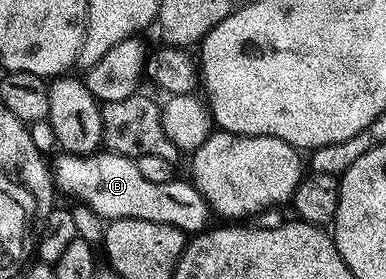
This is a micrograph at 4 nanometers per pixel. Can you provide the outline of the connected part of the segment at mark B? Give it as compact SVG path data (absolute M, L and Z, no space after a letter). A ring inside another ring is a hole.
M101 150L96 154L84 158L82 156L73 156L70 154L59 154L55 164L53 160L53 175L56 187L72 196L72 201L84 204L93 209L104 222L113 220L124 220L133 218L134 220L144 220L145 222L155 222L176 228L177 231L184 234L199 234L207 227L207 219L212 219L213 213L208 208L205 198L196 190L194 184L186 179L179 180L173 178L169 182L148 182L141 175L141 170L137 170L135 160L130 156L118 156L115 152Z

